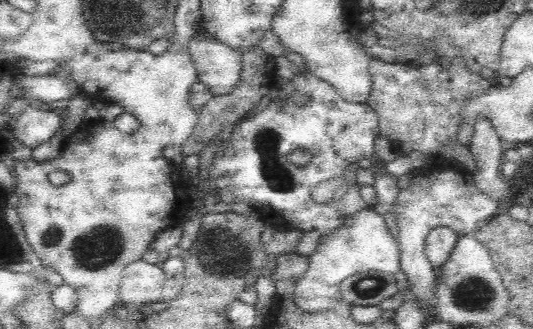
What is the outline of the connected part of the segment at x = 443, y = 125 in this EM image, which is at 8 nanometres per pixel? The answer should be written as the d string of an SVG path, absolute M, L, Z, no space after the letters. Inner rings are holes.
M439 54L439 64L435 68L419 66L419 62L405 64L389 64L379 58L371 58L371 94L367 104L379 114L379 134L385 136L393 144L393 152L409 154L417 152L427 158L425 170L431 164L441 164L447 160L455 162L455 170L451 166L445 172L427 172L429 178L417 180L413 186L399 192L397 202L393 206L393 216L399 224L399 250L401 250L401 270L407 276L409 288L413 296L421 302L427 312L433 312L437 300L437 268L425 256L425 240L427 234L435 228L451 228L459 236L477 232L477 226L491 220L493 214L499 212L499 200L481 192L473 180L473 174L465 170L461 162L451 158L453 142L457 140L457 130L463 124L463 104L475 92L487 92L495 86L493 78L483 78L481 72L473 74L467 70L465 60L459 64L447 60Z

